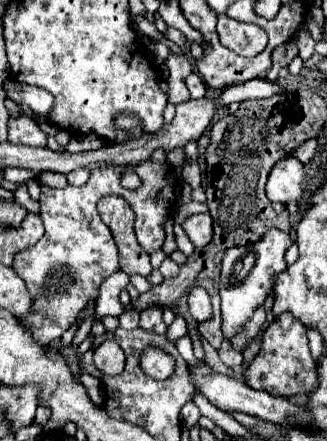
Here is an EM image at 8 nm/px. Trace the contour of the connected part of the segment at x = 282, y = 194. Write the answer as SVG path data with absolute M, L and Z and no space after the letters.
M295 157L281 159L273 165L265 193L271 201L279 203L299 203L303 197L303 181L305 181L305 167Z

